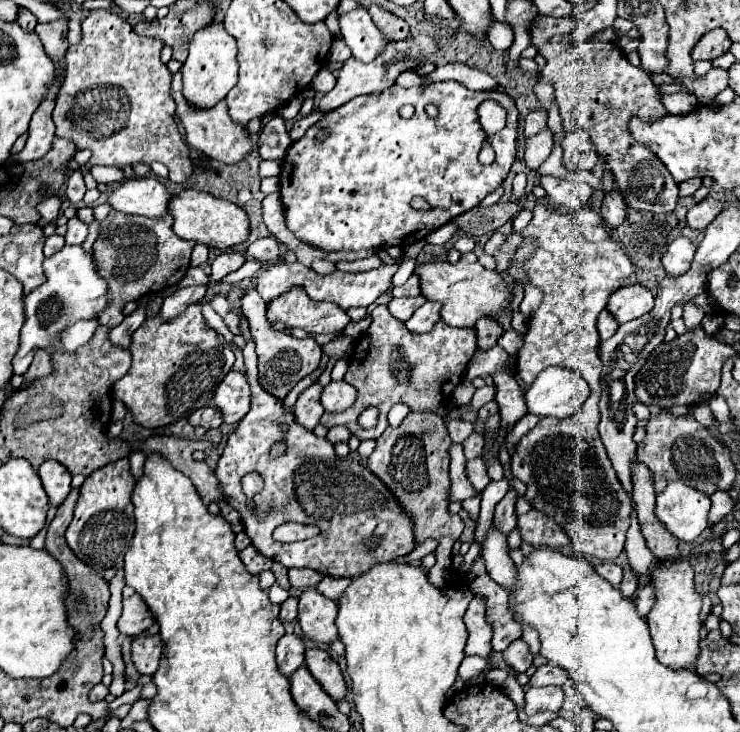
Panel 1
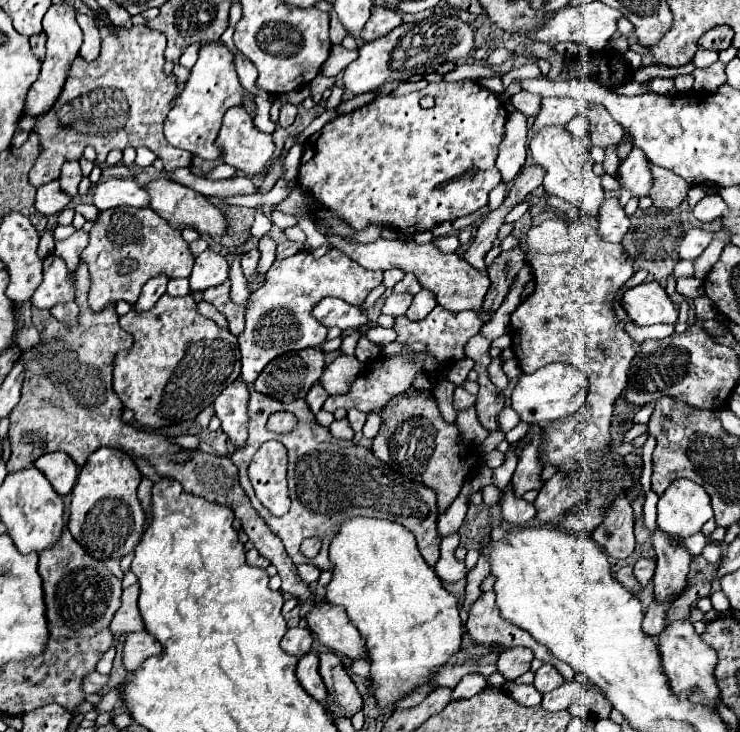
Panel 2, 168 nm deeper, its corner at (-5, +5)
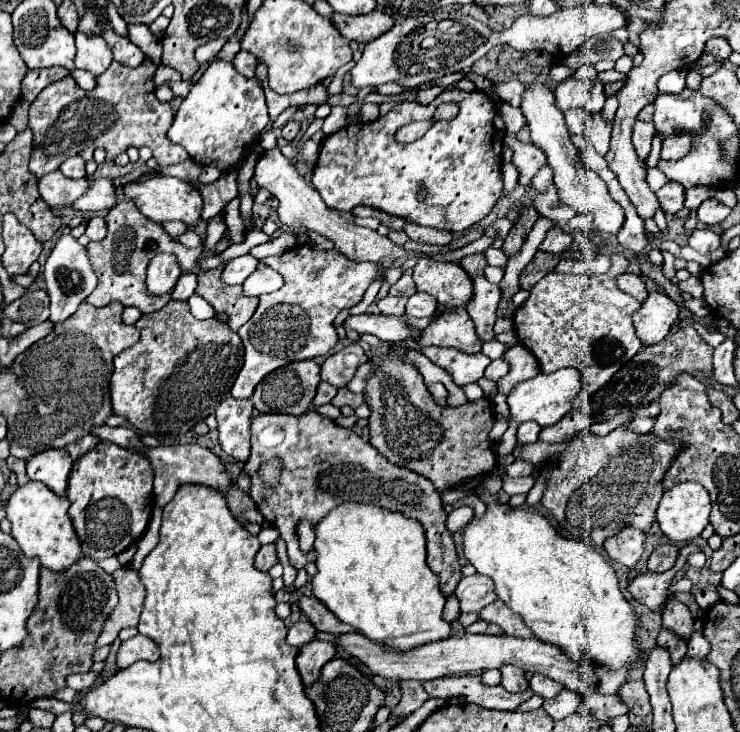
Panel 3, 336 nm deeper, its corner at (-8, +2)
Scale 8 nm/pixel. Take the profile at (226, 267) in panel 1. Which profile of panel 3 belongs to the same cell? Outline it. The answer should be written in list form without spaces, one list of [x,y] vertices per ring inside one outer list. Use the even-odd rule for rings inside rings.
[[[264,263],[258,265],[258,269],[246,279],[246,283],[242,284],[243,292],[246,295],[264,295],[278,291],[284,285],[282,275],[270,267],[266,267]]]

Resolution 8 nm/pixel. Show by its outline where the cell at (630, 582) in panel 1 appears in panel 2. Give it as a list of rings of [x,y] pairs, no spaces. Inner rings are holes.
[[[639,558],[637,564],[633,566],[633,570],[635,570],[635,578],[639,580],[639,584],[647,586],[651,582],[651,578],[653,578],[653,572],[655,572],[655,560]]]

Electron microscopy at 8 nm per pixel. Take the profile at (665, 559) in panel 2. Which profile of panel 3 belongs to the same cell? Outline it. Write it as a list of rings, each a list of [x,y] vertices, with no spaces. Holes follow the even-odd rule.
[[[668,599],[664,609],[662,609],[662,627],[674,631],[676,635],[680,635],[680,637],[684,637],[688,641],[690,635],[694,633],[692,613],[678,599]]]

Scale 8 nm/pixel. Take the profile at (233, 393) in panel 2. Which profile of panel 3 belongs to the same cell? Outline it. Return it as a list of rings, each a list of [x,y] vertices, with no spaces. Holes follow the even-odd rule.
[[[228,397],[216,407],[220,447],[234,461],[246,463],[250,457],[250,423],[252,423],[252,401]]]

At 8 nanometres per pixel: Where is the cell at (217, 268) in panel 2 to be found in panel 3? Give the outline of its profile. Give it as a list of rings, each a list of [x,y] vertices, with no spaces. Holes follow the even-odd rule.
[[[242,255],[232,259],[224,271],[222,271],[222,281],[226,281],[228,285],[242,285],[246,281],[246,277],[250,273],[254,273],[254,269],[258,267],[258,259],[254,259],[252,255]]]

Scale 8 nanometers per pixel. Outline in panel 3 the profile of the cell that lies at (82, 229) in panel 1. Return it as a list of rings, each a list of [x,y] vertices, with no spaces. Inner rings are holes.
[[[62,235],[60,241],[56,243],[54,251],[50,253],[50,257],[44,265],[44,279],[46,279],[46,291],[52,299],[52,303],[50,303],[50,321],[52,323],[66,321],[70,315],[74,315],[78,305],[84,303],[86,297],[98,285],[98,277],[88,261],[86,249],[72,235]]]

